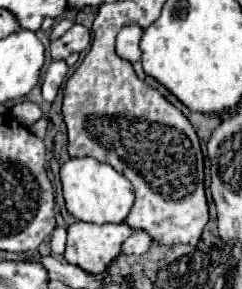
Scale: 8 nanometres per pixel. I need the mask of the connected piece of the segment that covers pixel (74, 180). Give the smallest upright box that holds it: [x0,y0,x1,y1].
[61,157,133,223]

